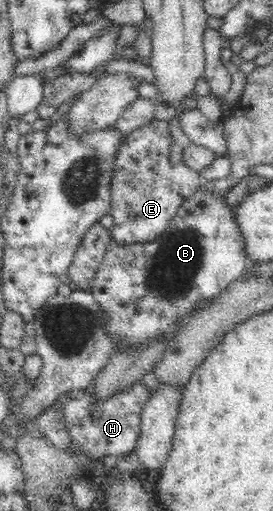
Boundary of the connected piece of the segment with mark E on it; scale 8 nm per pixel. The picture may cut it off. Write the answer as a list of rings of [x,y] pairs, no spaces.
[[[154,117],[150,122],[146,122],[136,130],[124,135],[122,142],[118,144],[116,164],[112,168],[112,178],[110,178],[110,208],[107,212],[113,218],[112,227],[109,230],[111,238],[118,244],[155,241],[170,226],[170,222],[180,205],[189,199],[202,184],[199,174],[183,161],[182,156],[177,163],[171,161],[170,147],[172,142],[168,120],[162,121]]]

